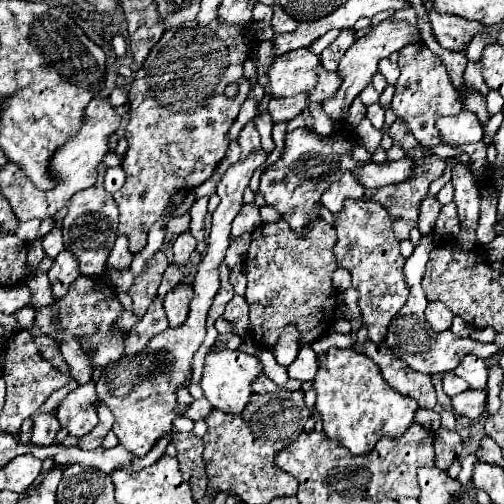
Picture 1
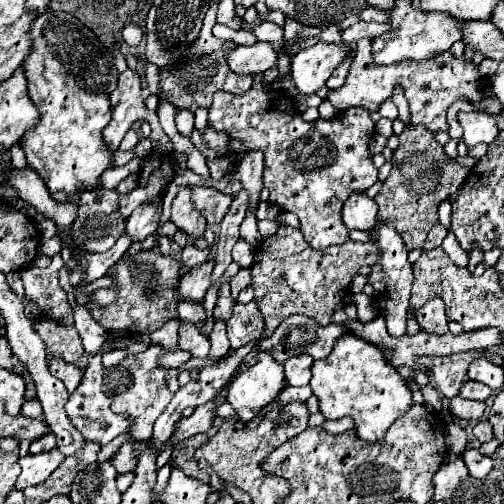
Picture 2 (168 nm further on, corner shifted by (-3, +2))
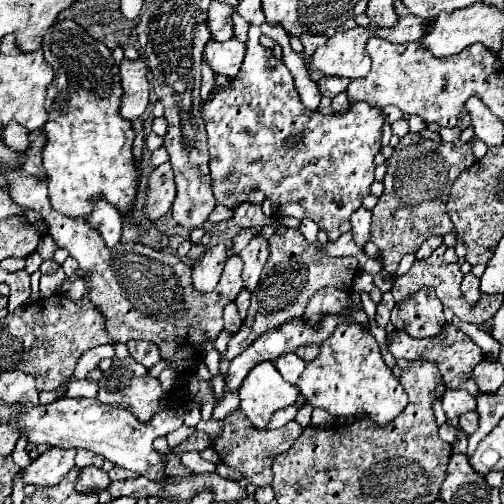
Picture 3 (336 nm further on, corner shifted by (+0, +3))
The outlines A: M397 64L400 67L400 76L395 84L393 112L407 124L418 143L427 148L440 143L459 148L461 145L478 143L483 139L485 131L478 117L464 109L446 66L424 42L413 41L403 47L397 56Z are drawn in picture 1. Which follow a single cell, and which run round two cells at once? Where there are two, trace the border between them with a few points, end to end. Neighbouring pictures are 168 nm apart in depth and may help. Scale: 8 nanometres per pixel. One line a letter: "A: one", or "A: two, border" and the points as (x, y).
A: two, border (463, 110), (453, 115), (442, 116), (434, 123), (441, 142)

